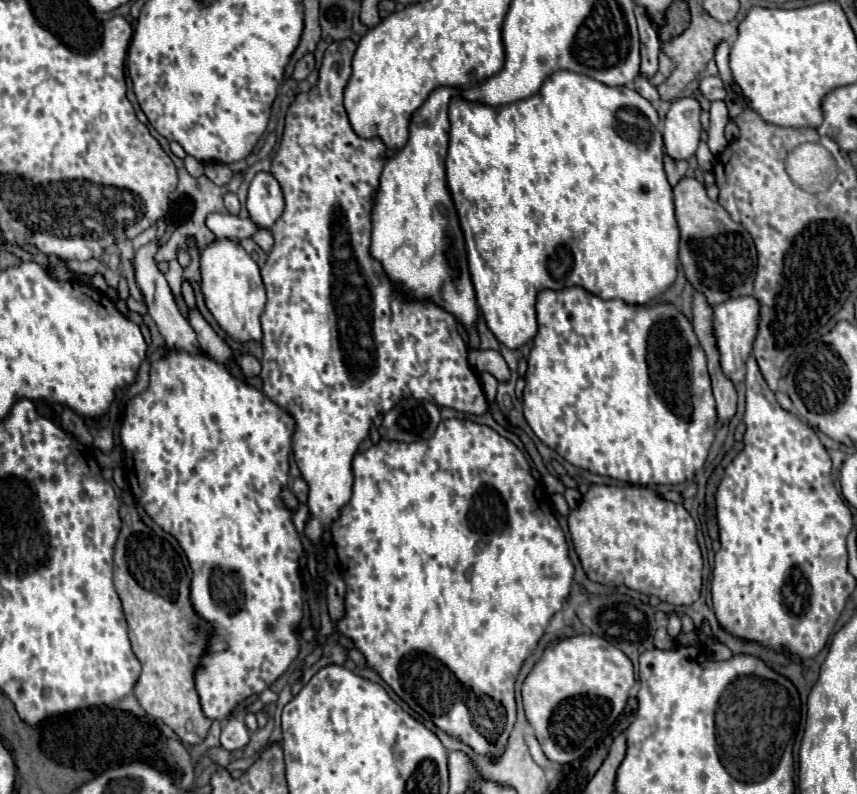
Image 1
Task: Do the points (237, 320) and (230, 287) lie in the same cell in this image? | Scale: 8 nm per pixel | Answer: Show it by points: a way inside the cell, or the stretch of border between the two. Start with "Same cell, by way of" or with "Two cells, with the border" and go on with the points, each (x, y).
Same cell, by way of (234, 320), (224, 298)

